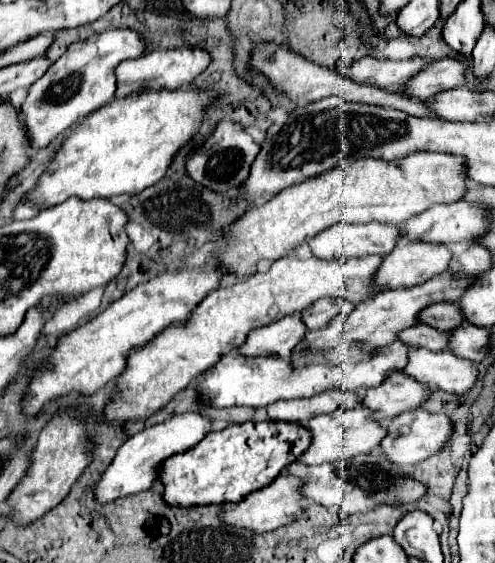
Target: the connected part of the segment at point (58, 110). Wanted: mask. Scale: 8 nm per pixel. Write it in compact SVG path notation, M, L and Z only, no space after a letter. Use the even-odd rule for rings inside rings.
M109 29L109 31L103 31L103 33L91 35L85 41L73 43L65 51L65 55L61 59L57 59L49 67L49 71L29 87L29 95L21 105L21 115L23 115L21 119L23 119L23 125L29 133L31 147L41 149L41 147L49 145L53 139L63 135L79 117L85 117L91 111L95 111L95 109L103 107L105 103L109 103L115 97L113 91L117 91L117 77L113 75L113 67L117 67L117 63L121 63L125 59L141 57L145 53L145 49L147 47L145 47L145 41L141 39L141 35L137 35L137 31L125 31L125 29Z

